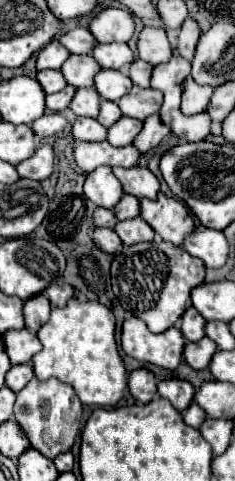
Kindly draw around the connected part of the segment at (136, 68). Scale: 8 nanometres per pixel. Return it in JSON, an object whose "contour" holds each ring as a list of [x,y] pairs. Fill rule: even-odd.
{"contour":[[[135,60],[129,68],[129,78],[133,80],[133,84],[141,86],[141,88],[149,88],[149,80],[151,80],[151,74],[153,74],[153,64],[149,62],[143,62],[143,60]]]}

